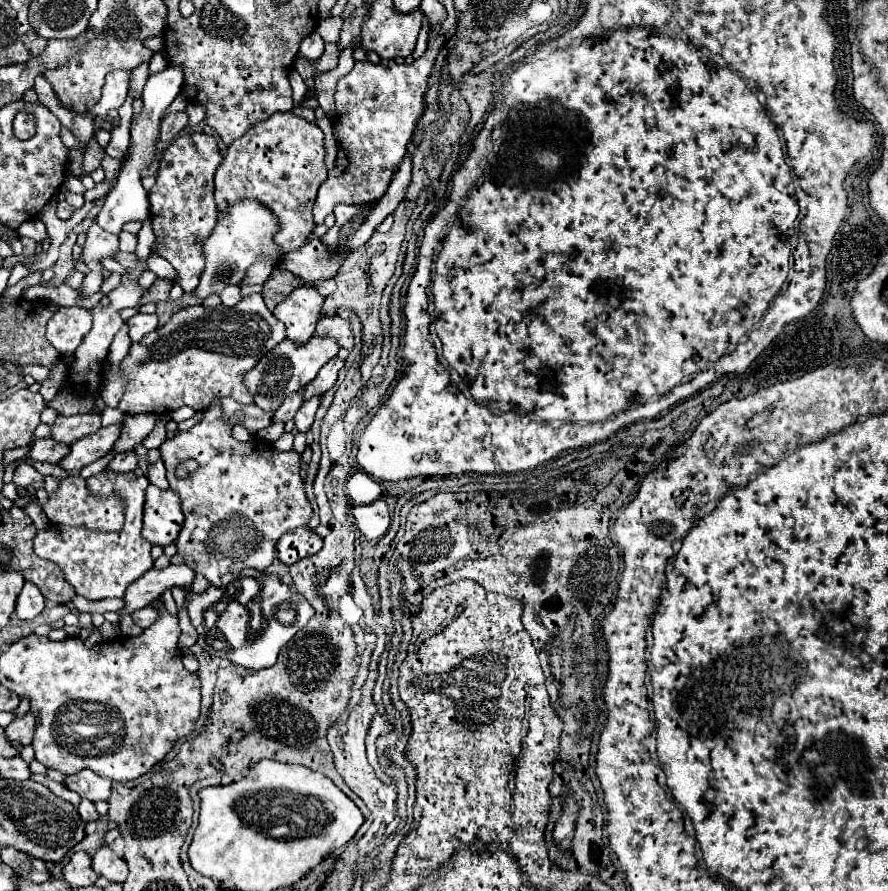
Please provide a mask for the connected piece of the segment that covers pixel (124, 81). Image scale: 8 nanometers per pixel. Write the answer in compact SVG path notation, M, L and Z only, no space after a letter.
M117 69L111 71L107 75L107 81L103 85L103 97L101 101L89 111L89 115L95 117L105 117L109 109L119 109L127 97L127 89L129 89L129 79L131 79L131 71L127 69Z

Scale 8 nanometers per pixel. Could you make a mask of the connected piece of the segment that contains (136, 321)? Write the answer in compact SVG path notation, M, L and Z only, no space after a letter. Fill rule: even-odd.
M137 313L135 317L127 319L125 325L129 327L129 337L131 337L131 341L135 343L135 341L139 341L143 335L147 335L147 333L151 333L151 331L157 329L157 315L155 315L155 313L153 313L153 315Z

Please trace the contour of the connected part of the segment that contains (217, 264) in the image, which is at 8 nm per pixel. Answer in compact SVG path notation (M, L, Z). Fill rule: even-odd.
M239 199L237 203L229 205L225 211L219 213L215 229L203 243L205 255L205 269L201 271L199 285L193 291L195 297L205 299L211 293L221 293L223 285L239 285L247 273L247 269L265 259L269 263L279 263L285 251L273 241L273 235L279 231L279 219L259 201L255 199Z

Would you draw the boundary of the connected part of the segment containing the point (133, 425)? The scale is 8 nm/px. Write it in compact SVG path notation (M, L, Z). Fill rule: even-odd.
M127 415L121 435L113 445L115 453L125 453L125 451L133 451L135 445L139 445L155 427L157 415Z

